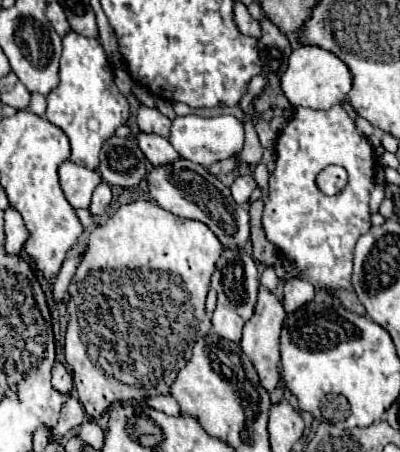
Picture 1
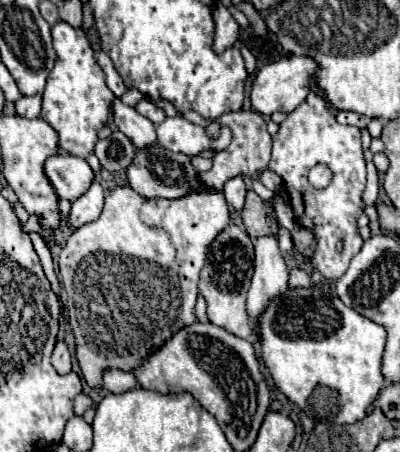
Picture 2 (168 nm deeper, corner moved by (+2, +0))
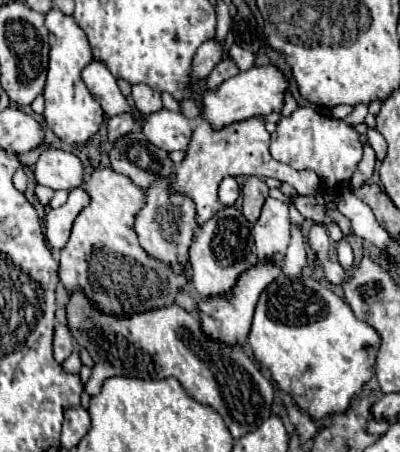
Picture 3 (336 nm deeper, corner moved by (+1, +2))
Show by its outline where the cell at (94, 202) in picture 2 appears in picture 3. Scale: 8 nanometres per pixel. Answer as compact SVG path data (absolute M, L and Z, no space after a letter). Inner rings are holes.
M75 187L69 191L69 199L65 201L65 205L61 205L57 209L49 209L45 227L47 227L47 243L51 245L51 249L59 251L67 245L67 239L71 233L71 223L79 215L81 207L85 207L85 203L89 203L85 189Z

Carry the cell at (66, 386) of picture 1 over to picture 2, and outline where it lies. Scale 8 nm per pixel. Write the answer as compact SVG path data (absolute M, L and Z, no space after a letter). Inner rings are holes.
M56 343L56 349L52 353L52 365L54 369L60 373L60 375L68 375L70 373L70 361L72 361L72 355L66 347L66 343Z

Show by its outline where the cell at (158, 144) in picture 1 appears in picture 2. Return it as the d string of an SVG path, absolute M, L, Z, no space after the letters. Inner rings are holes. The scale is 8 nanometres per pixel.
M114 99L112 109L116 127L136 145L136 149L150 149L156 145L156 127L152 121L136 113L134 107L124 105L120 99Z

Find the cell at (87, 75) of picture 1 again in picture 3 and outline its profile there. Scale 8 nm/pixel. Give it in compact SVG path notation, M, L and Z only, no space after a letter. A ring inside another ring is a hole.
M57 9L45 13L45 27L49 31L49 67L47 67L47 85L45 85L45 121L47 127L63 141L83 145L91 135L95 135L103 123L101 105L93 99L85 83L81 81L81 71L93 59L89 51L89 41L77 23L63 15Z

